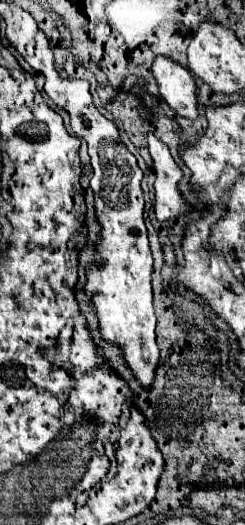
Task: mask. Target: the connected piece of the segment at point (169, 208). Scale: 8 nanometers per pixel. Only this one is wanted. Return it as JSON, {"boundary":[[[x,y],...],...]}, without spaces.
{"boundary":[[[148,133],[148,149],[156,173],[154,211],[158,221],[174,221],[180,215],[190,215],[194,207],[182,197],[182,191],[178,189],[178,183],[182,179],[182,169],[174,163],[168,145],[162,143],[158,137],[154,137],[154,133]]]}

